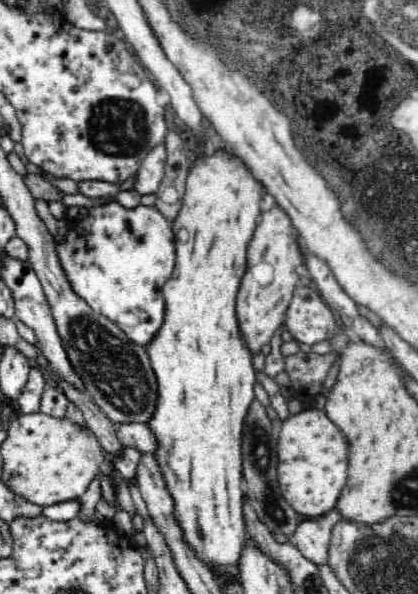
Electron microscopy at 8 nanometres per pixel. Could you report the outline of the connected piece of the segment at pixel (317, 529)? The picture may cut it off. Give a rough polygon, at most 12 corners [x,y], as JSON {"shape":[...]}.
{"shape":[[334,509],[303,518],[292,542],[310,562],[326,565]]}

